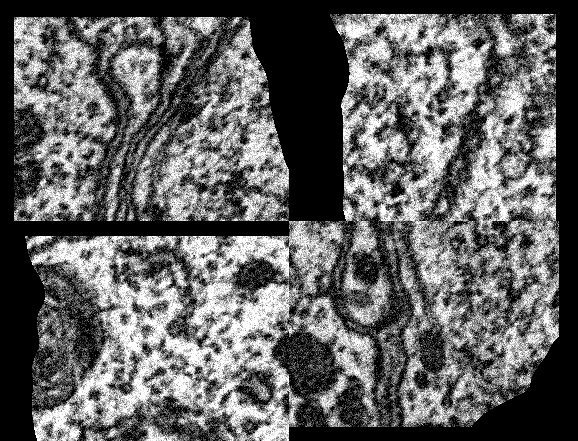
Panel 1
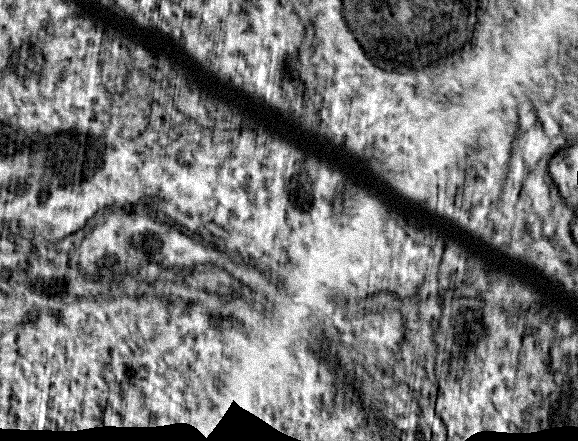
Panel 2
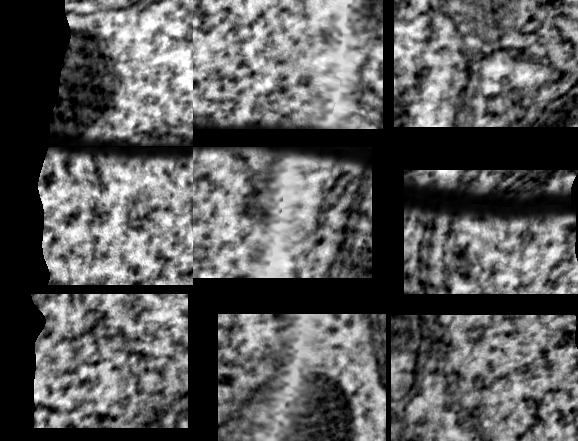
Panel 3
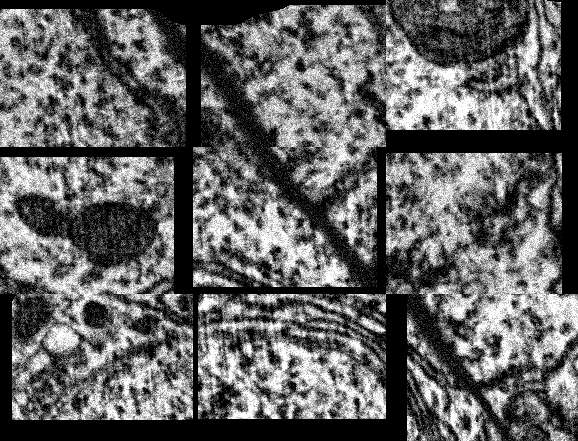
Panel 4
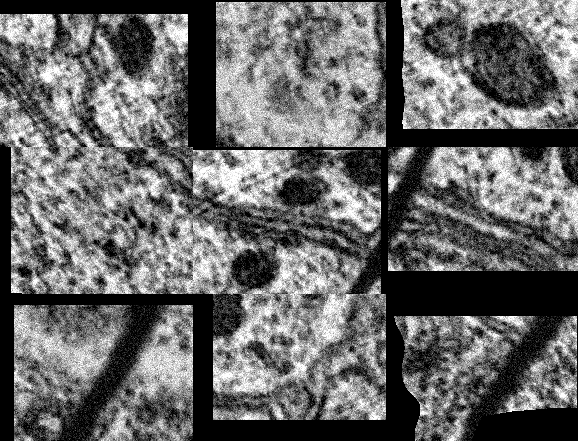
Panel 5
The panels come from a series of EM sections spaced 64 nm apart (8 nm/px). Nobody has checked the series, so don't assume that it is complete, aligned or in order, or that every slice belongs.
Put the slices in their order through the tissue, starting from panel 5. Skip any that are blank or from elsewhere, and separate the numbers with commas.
5, 1, 2, 4, 3

